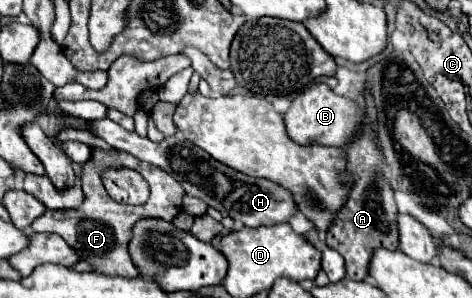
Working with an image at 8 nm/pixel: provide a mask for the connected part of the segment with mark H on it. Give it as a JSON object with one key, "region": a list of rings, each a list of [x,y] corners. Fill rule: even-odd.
{"region":[[[108,118],[94,120],[92,132],[98,138],[106,140],[112,148],[124,150],[124,152],[136,156],[138,160],[154,164],[154,166],[162,168],[164,172],[172,174],[178,180],[178,184],[186,190],[188,196],[200,198],[208,206],[216,208],[222,216],[230,216],[232,220],[240,222],[242,226],[256,228],[256,226],[264,226],[264,224],[280,224],[280,222],[288,222],[290,216],[296,214],[296,204],[288,190],[276,186],[270,180],[252,178],[252,176],[240,174],[236,170],[230,170],[228,166],[222,166],[212,156],[208,156],[204,150],[200,150],[198,146],[194,146],[192,142],[188,142],[184,138],[178,140],[178,136],[168,136],[162,142],[152,142],[148,138],[138,136],[136,132],[124,130],[122,126],[118,126],[116,122],[112,122]]]}

